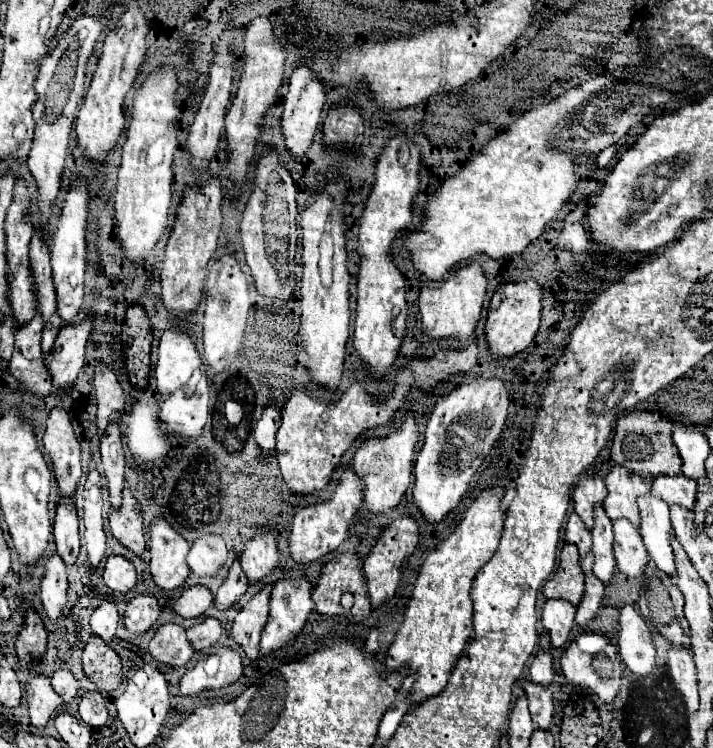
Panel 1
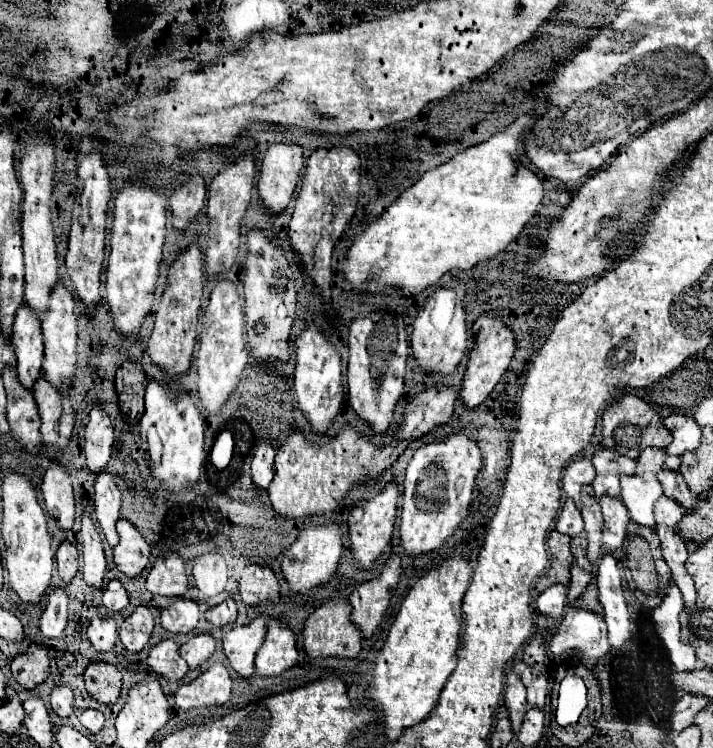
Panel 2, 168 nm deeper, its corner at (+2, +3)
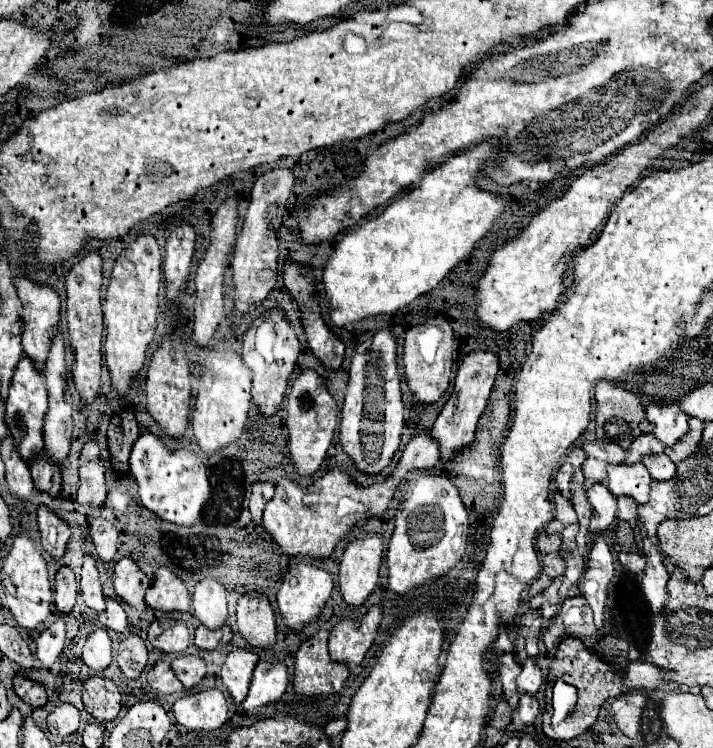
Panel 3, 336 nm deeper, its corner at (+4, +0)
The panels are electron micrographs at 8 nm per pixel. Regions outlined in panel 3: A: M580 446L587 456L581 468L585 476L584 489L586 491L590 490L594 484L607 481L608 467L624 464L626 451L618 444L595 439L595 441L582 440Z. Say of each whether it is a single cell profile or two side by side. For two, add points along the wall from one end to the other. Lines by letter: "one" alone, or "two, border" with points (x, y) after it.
A: one

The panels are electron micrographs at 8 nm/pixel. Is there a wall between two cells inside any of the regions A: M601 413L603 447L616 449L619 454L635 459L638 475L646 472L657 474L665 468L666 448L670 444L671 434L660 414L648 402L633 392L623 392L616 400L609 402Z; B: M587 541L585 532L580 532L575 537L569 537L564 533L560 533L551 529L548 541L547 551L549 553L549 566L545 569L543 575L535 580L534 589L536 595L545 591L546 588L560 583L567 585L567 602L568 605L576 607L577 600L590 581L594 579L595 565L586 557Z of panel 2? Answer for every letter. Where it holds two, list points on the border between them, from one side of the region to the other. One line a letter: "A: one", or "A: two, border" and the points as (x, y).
A: two, border (665, 450), (659, 447), (647, 447), (635, 460)
B: two, border (571, 538), (569, 540), (569, 547), (572, 552), (572, 560), (567, 585)

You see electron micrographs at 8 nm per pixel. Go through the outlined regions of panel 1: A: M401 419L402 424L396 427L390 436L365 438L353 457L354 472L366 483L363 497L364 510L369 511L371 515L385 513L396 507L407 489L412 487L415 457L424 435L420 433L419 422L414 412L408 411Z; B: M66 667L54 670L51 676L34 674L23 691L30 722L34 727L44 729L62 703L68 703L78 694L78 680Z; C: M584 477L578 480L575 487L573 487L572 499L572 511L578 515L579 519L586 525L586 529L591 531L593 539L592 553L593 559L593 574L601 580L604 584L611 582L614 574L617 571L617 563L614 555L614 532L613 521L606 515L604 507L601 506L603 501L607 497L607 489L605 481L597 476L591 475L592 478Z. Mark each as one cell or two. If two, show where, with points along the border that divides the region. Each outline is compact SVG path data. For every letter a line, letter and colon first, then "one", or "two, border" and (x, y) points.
A: one
B: two, border (51, 676), (51, 687), (61, 697), (63, 702)
C: two, border (600, 505), (597, 503), (593, 507), (593, 528), (591, 531)

